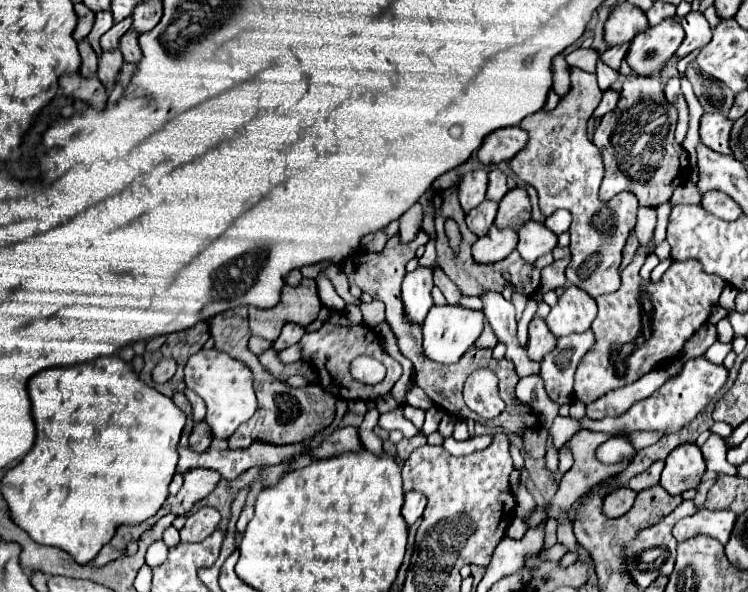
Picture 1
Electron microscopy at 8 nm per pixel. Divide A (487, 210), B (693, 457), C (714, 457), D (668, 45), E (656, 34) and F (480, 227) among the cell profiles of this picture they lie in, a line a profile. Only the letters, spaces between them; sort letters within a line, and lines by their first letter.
A F
B
C
D E

